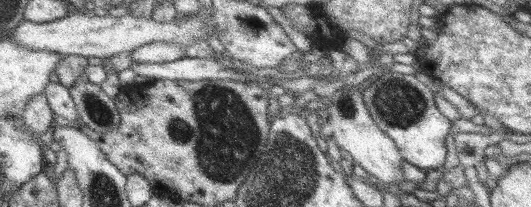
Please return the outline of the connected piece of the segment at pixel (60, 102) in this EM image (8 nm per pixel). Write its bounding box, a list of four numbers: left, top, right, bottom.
[43,81,82,127]

